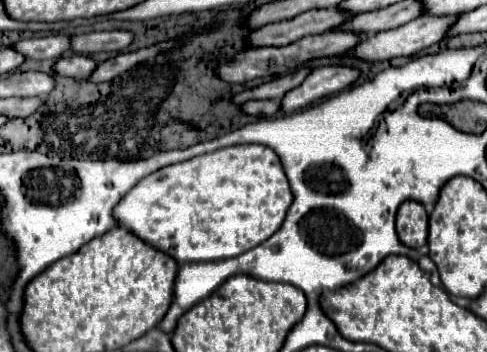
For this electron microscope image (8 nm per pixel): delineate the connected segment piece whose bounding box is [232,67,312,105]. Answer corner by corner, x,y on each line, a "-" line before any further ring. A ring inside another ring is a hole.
298,67
298,69
278,77
274,81
268,81
268,83
262,83
260,87
254,87
254,89
238,93
232,101
240,105
240,103
246,103
250,99
282,99
290,89
298,87
306,79
306,75
310,71
312,71
310,67

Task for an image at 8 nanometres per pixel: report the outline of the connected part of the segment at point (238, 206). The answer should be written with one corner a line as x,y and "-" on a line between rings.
246,143
224,147
206,155
198,155
184,163
168,165
140,181
126,193
124,201
114,209
114,217
122,227
128,227
140,239
152,243
156,249
172,255
178,263
186,261
216,261
242,255
272,237
284,223
284,217
294,201
282,161
266,145

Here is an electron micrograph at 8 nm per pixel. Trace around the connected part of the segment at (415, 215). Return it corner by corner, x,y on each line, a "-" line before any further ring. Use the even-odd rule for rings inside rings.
404,201
396,215
396,229
400,241
410,247
418,249
424,247
428,241
428,213
416,201

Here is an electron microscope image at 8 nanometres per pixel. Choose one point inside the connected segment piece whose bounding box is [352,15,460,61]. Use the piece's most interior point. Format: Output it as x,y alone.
409,39

